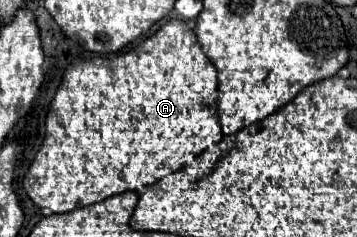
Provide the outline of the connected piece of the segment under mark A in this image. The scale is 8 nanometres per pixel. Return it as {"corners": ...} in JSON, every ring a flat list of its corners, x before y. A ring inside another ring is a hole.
{"corners":[[170,20,138,48,114,58,76,60,66,68,46,116,44,142,22,186,38,208,50,208,56,214,70,212,114,194,146,192,156,182,164,182,166,174,186,165,196,166,198,154,216,144,219,148,222,136,216,106,216,68,202,52,192,28,184,20]]}

